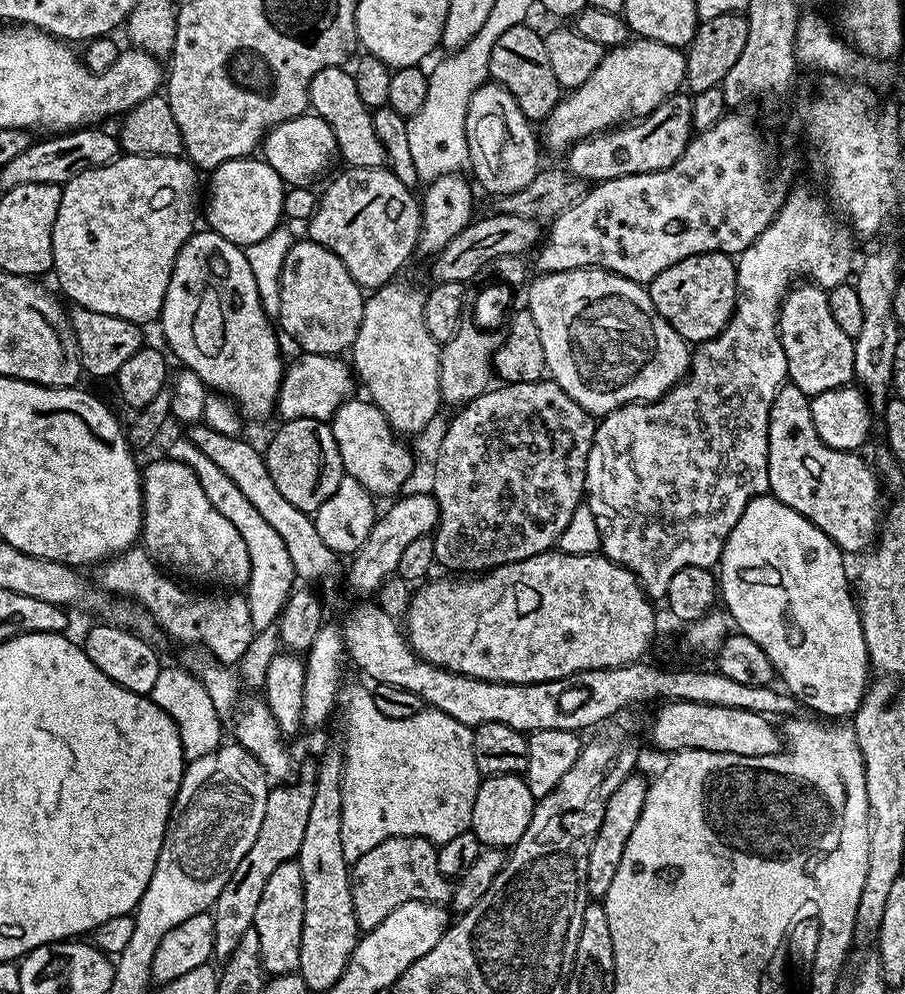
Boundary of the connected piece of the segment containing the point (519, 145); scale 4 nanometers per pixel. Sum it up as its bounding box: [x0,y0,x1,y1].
[466,82,542,197]

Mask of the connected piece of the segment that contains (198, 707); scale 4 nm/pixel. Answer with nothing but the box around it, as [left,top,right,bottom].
[149,666,224,761]

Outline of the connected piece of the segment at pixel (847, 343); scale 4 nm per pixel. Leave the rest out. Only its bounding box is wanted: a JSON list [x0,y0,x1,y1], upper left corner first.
[778,282,853,398]

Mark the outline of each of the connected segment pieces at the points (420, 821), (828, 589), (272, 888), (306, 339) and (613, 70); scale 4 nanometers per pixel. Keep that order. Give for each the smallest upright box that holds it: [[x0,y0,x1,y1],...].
[[342,684,481,862],[718,494,870,718],[252,860,304,976],[279,238,366,356],[546,38,685,150]]

